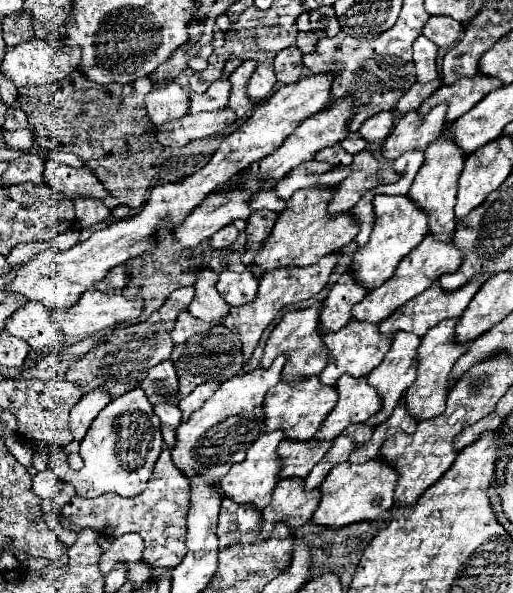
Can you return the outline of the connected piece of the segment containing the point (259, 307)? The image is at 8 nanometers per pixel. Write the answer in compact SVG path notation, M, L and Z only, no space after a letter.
M326 254L326 258L320 258L318 264L308 266L308 268L300 268L300 266L286 266L282 270L270 270L270 274L262 274L260 278L260 288L258 288L258 296L254 302L244 304L244 306L234 306L230 310L230 314L226 316L226 328L230 328L232 332L238 334L240 342L242 342L242 350L244 350L244 360L250 358L250 354L254 352L264 328L274 320L274 316L288 304L292 302L300 302L300 300L308 300L312 296L316 296L328 282L330 272L334 270L338 262L338 254Z

